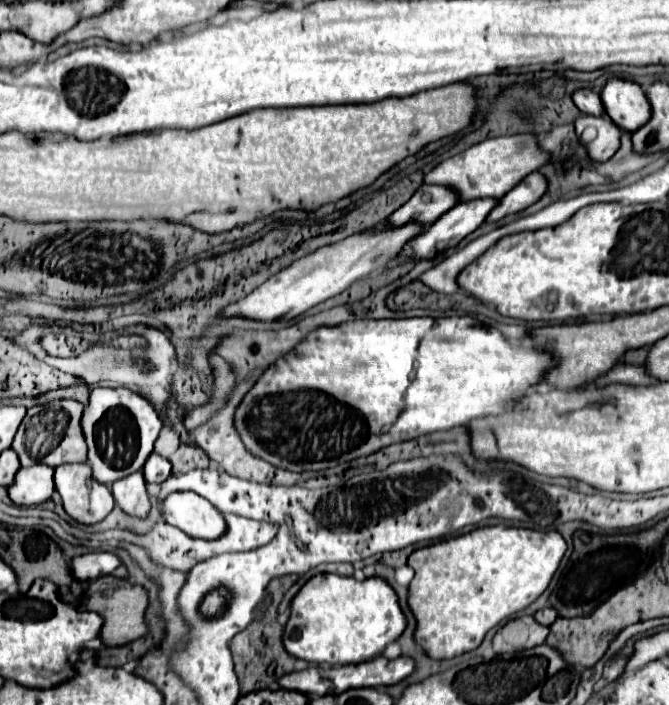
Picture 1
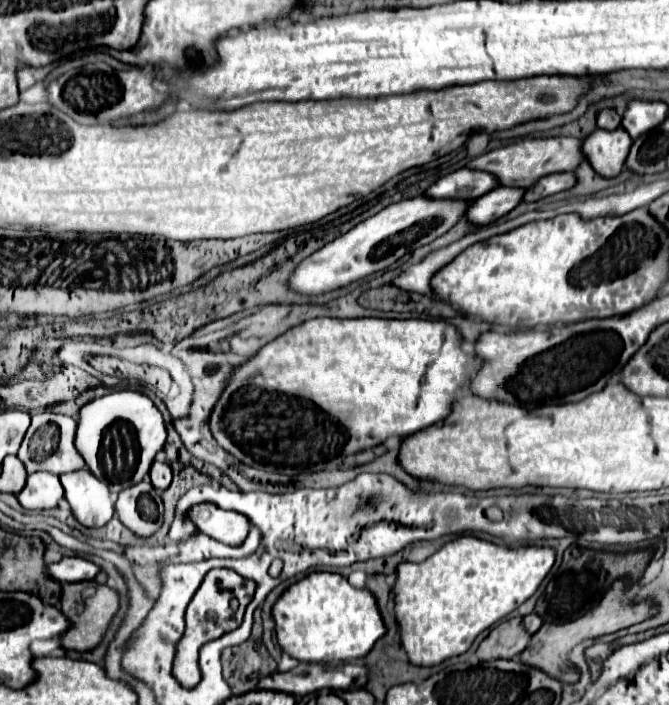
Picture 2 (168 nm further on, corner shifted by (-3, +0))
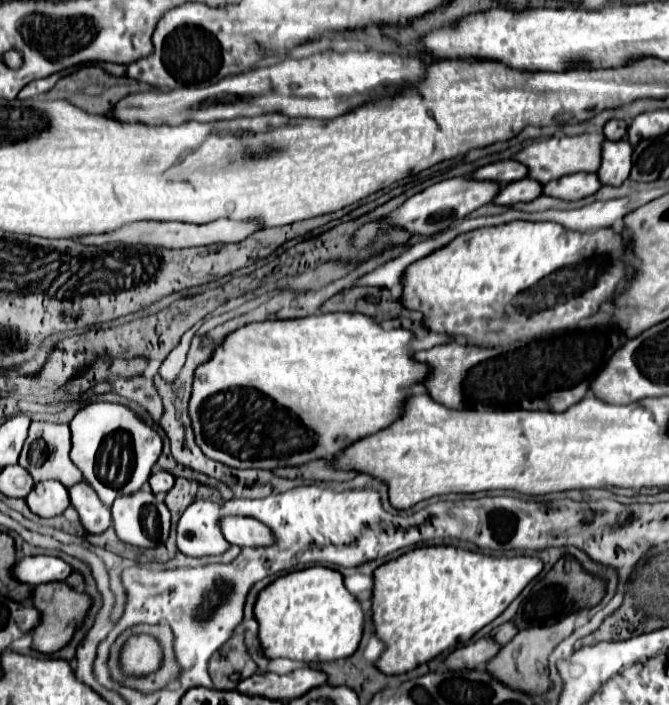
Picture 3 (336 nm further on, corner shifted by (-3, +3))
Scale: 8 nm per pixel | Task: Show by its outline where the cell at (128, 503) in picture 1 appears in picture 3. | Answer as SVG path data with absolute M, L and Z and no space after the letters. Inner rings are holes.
M140 489L128 497L118 497L112 505L112 527L118 535L120 541L142 547L142 549L152 549L164 543L168 531L170 531L170 513L166 505L150 491L150 489Z

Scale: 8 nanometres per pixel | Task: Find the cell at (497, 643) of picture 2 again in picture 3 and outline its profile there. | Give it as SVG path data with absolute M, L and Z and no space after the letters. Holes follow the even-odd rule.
M482 637L472 645L454 649L444 659L444 665L448 669L482 669L498 651L500 645L496 645L490 637Z

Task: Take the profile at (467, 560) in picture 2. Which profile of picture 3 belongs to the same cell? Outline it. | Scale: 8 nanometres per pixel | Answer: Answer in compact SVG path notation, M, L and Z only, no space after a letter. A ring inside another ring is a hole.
M420 547L380 565L374 571L372 623L376 637L384 643L384 651L374 663L376 669L384 675L400 675L458 643L466 643L484 625L494 621L540 571L542 561L536 557L490 557L454 547Z

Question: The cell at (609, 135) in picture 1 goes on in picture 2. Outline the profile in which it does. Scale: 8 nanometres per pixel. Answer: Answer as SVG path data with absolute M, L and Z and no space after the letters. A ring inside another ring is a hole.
M596 128L582 140L582 150L590 166L604 178L620 174L620 168L624 168L631 145L632 138L628 136L628 132L624 132L624 128L616 130Z

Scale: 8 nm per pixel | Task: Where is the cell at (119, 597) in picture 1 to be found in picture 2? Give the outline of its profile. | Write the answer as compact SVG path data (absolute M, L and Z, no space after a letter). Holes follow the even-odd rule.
M76 582L76 584L66 584L64 592L62 592L62 606L60 610L68 616L68 620L72 620L72 628L62 636L62 646L66 650L78 650L78 652L86 652L96 648L112 618L116 616L120 608L120 598L118 592L106 584L98 584L98 582Z

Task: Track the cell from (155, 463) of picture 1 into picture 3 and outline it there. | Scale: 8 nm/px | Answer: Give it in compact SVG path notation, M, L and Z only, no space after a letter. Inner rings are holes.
M154 469L150 477L150 489L152 493L166 493L174 487L174 477L162 469Z

